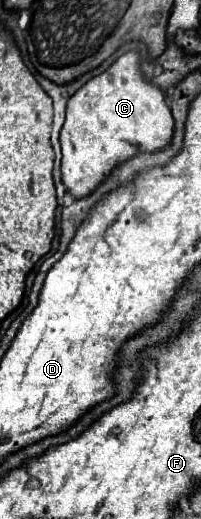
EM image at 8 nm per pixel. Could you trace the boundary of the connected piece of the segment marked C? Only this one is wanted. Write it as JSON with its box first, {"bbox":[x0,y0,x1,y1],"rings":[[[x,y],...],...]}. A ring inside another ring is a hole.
{"bbox":[61,52,173,198],"rings":[[[127,52],[123,54],[105,74],[89,80],[79,92],[75,92],[69,98],[67,104],[67,118],[61,130],[61,150],[63,150],[63,160],[61,160],[61,180],[67,188],[67,192],[73,198],[85,198],[91,194],[99,184],[103,184],[111,172],[121,164],[127,162],[129,158],[141,154],[141,152],[159,152],[171,144],[173,138],[173,116],[169,106],[165,104],[165,94],[153,86],[149,80],[143,78],[139,70],[139,56],[137,52]],[[127,146],[133,146],[133,154],[125,154]]]}

